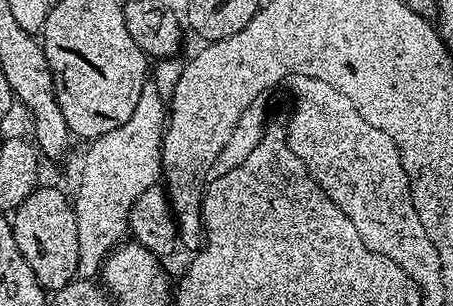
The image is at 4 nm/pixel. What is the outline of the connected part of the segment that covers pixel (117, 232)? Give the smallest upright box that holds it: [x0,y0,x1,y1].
[72,78,168,281]

